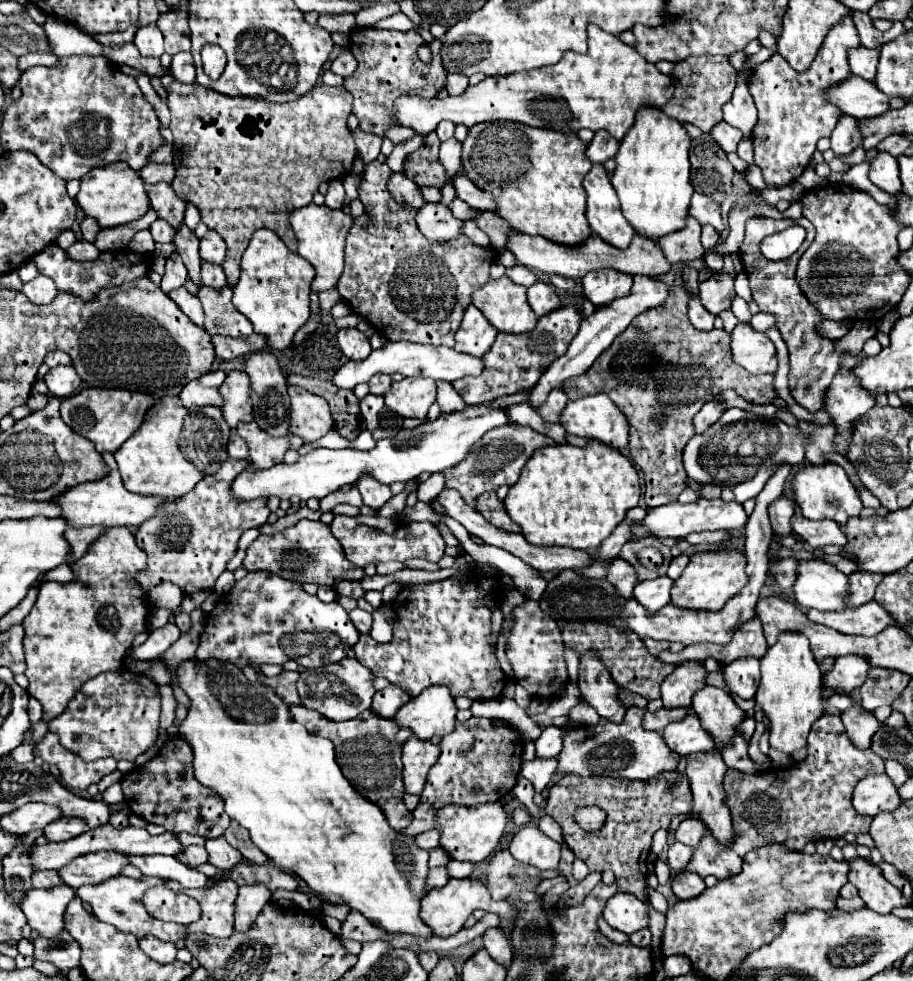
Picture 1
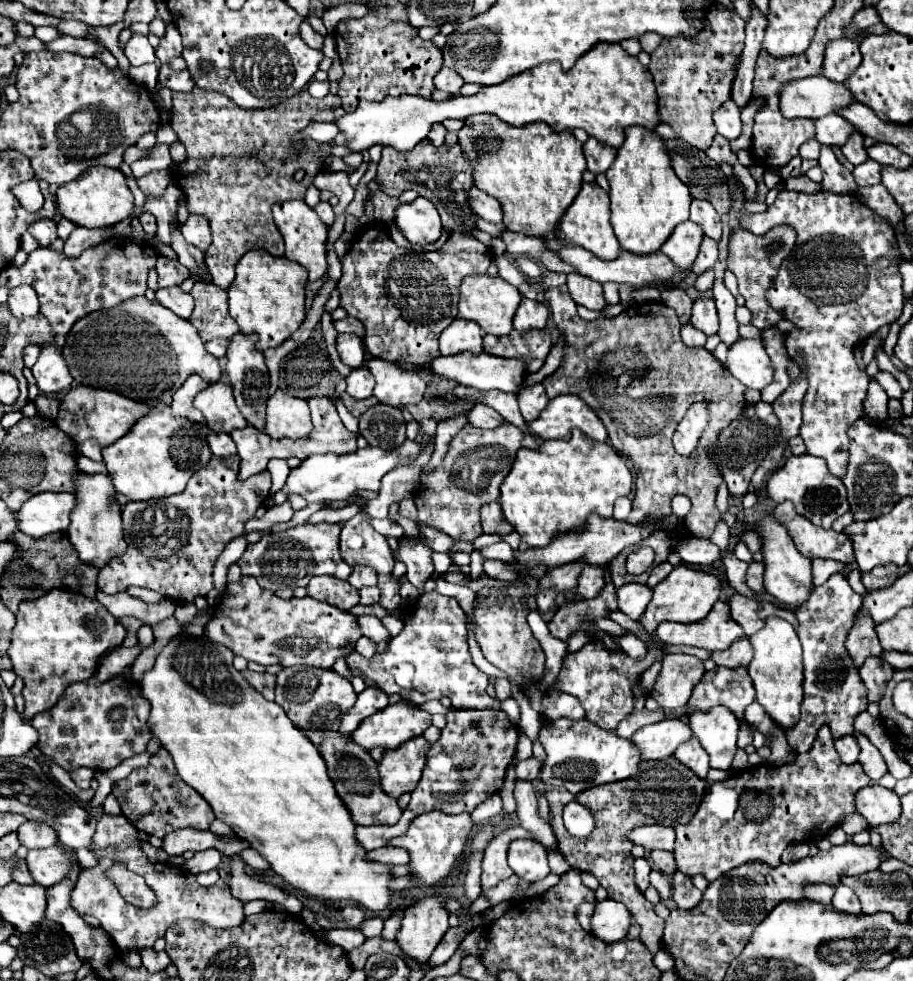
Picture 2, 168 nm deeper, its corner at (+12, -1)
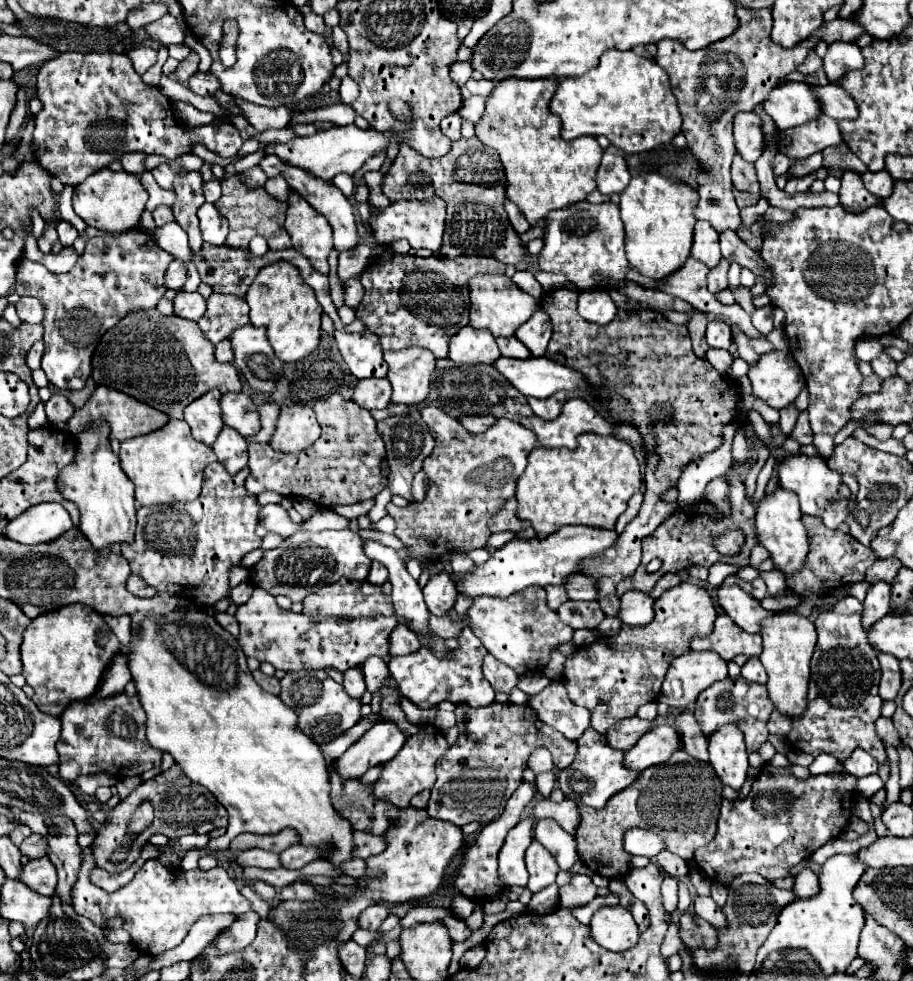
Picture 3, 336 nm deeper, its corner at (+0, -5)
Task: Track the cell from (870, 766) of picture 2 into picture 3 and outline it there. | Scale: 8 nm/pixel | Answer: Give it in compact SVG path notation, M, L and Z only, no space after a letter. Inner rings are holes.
M853 596L837 602L833 610L821 612L815 620L819 634L815 654L811 658L811 682L807 708L803 716L793 718L787 740L791 748L819 756L833 754L839 762L845 762L853 748L863 748L881 764L887 754L883 742L875 732L875 720L881 716L879 686L879 660L877 650L867 642L867 632L861 626L861 602Z

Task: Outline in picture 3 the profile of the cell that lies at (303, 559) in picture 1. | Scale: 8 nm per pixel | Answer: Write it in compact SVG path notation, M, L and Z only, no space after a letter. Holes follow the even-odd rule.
M325 530L317 536L311 536L311 544L295 544L291 548L273 548L263 554L263 558L251 568L253 582L271 592L273 596L287 596L291 602L301 602L307 594L323 584L333 584L339 578L365 580L371 568L363 552L363 540L357 532L351 530ZM341 574L341 576L339 576Z

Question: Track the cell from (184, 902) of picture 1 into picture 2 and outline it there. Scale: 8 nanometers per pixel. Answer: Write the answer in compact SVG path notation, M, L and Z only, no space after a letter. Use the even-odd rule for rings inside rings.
M113 864L107 870L107 876L117 884L121 896L129 902L135 904L137 908L151 908L151 904L155 904L155 893L145 884L142 876L139 876L127 868L123 868L121 864Z

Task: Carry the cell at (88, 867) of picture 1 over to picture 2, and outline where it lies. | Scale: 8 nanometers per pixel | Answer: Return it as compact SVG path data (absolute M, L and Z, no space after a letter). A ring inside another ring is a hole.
M61 846L29 850L25 860L35 882L45 888L57 884L59 880L63 880L63 876L67 876L67 872L71 872L71 854Z

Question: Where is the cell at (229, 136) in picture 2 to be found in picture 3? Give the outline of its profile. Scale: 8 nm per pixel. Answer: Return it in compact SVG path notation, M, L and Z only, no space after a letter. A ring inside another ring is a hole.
M235 176L221 180L221 188L223 188L223 196L217 200L215 206L229 220L229 236L227 236L229 246L247 248L251 238L259 234L267 240L269 250L291 248L291 238L287 236L287 230L283 228L283 220L287 212L285 202L277 202L273 196L267 196L263 188L247 190L239 180L235 180Z

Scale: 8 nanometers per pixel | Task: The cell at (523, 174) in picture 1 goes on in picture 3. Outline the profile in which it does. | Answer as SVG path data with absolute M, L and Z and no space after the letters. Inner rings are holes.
M555 76L551 80L501 80L487 96L485 114L475 124L477 138L499 152L507 176L507 198L521 208L531 226L551 210L585 200L595 190L595 174L603 154L597 138L569 142L561 138L561 120L549 110L557 86L559 78Z

